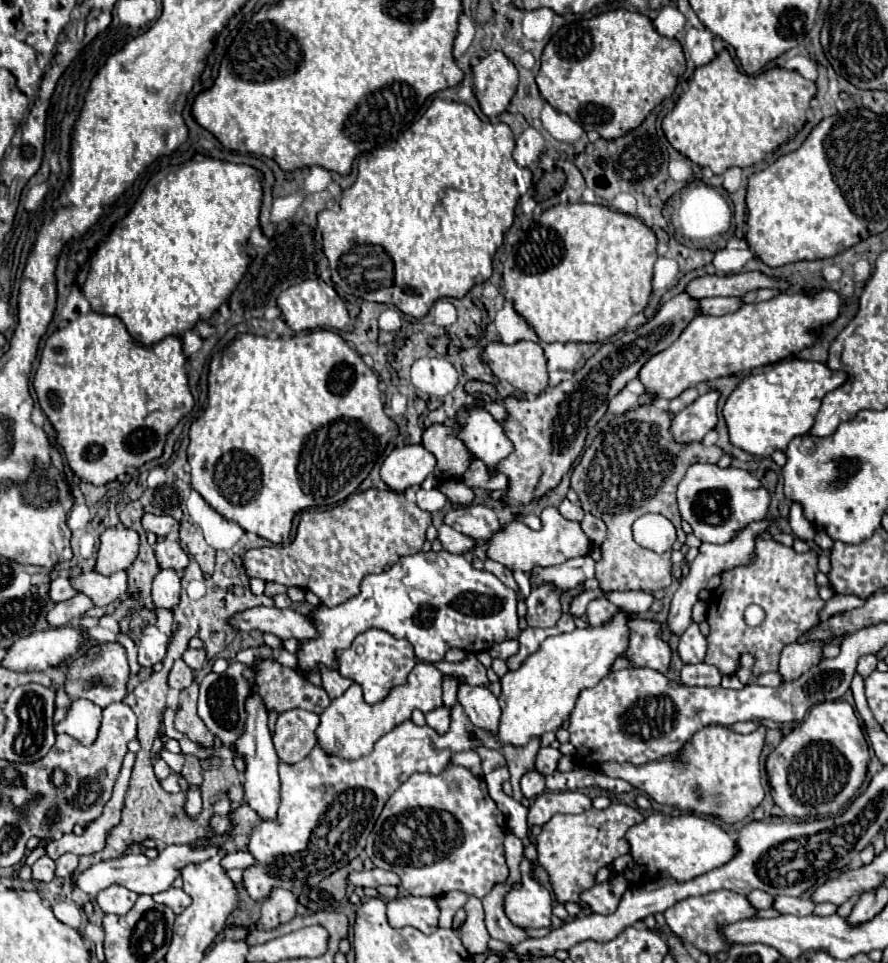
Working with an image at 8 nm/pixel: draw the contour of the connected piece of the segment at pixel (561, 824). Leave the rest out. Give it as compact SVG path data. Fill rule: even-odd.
M611 805L611 807L603 809L603 811L589 809L589 811L581 813L581 815L555 815L547 825L543 825L543 831L537 837L537 845L535 847L537 847L537 855L539 855L539 865L549 875L555 899L559 903L577 903L583 911L587 911L589 905L583 903L579 899L579 895L595 885L595 875L597 875L597 871L601 867L607 867L617 857L625 855L625 853L619 853L619 839L625 837L629 827L633 827L633 825L637 825L641 821L643 821L643 815L637 809L627 807L627 805Z

